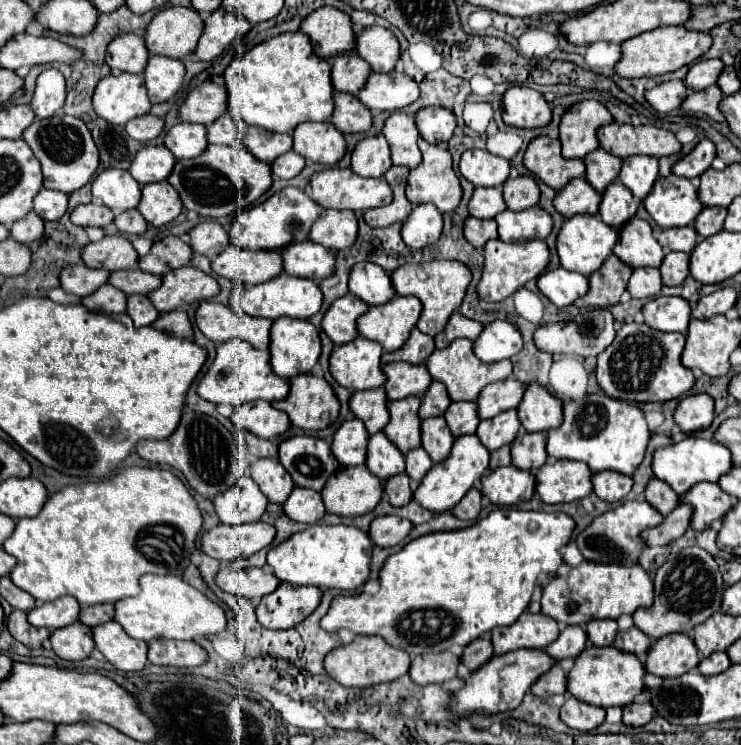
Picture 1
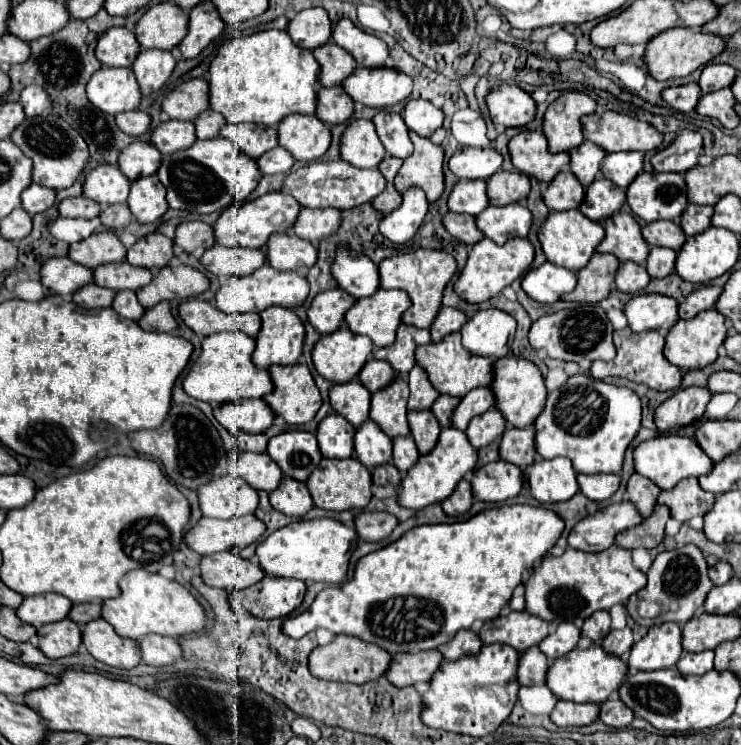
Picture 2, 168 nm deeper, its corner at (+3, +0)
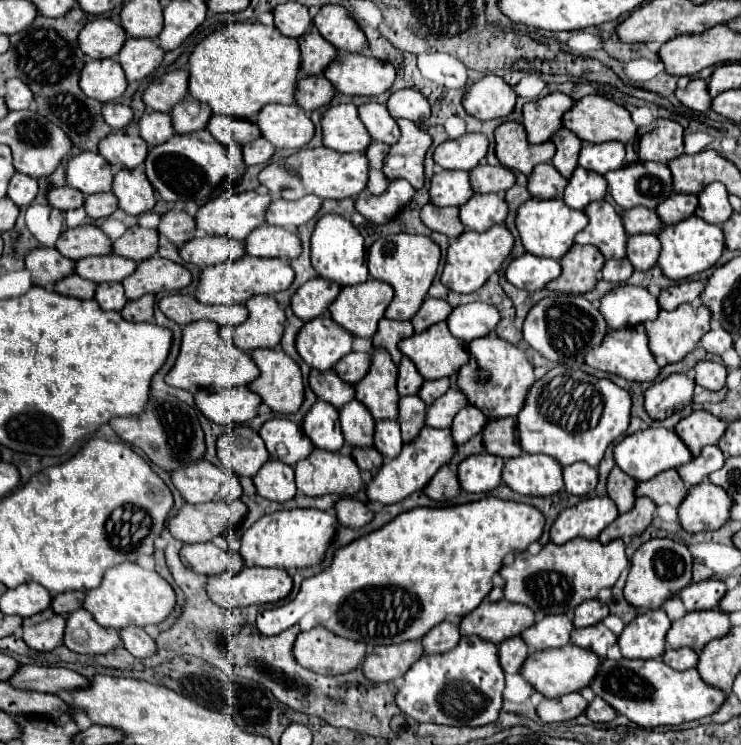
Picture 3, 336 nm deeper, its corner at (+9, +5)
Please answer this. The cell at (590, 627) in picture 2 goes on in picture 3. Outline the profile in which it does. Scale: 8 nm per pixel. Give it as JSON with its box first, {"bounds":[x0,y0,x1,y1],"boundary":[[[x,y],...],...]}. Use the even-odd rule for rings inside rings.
{"bounds":[574,599,608,629],"boundary":[[[592,599],[592,601],[586,601],[582,605],[576,607],[576,613],[574,613],[574,627],[576,629],[582,629],[582,627],[590,627],[602,619],[608,617],[608,605],[598,601],[598,599]]]}

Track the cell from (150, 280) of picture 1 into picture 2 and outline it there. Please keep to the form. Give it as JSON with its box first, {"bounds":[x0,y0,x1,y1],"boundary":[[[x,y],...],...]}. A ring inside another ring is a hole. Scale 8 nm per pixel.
{"bounds":[94,262,152,292],"boundary":[[[112,262],[94,268],[94,284],[110,288],[114,292],[138,290],[150,284],[150,280],[152,280],[152,272],[148,268],[132,266],[128,262]]]}

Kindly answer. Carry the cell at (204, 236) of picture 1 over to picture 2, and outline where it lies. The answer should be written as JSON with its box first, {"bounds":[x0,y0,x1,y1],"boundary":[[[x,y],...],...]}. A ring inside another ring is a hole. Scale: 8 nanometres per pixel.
{"bounds":[174,222,216,252],"boundary":[[[182,222],[176,228],[174,234],[174,244],[180,244],[186,252],[194,252],[194,250],[206,250],[212,244],[216,244],[214,240],[214,230],[210,224],[206,222]]]}

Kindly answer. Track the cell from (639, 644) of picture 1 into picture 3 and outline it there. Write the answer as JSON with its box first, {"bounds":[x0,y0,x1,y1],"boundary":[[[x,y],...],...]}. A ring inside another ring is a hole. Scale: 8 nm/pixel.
{"bounds":[572,623,618,657],"boundary":[[[596,623],[596,625],[586,627],[586,629],[574,629],[574,633],[572,633],[574,645],[590,649],[598,657],[606,657],[608,647],[616,645],[616,641],[618,641],[618,637],[604,623]]]}

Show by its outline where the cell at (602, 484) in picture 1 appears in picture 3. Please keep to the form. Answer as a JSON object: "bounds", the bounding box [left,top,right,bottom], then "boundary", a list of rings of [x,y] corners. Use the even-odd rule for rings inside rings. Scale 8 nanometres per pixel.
{"bounds":[564,463,598,495],"boundary":[[[574,463],[564,467],[564,489],[572,495],[588,495],[598,485],[598,469],[588,463]]]}

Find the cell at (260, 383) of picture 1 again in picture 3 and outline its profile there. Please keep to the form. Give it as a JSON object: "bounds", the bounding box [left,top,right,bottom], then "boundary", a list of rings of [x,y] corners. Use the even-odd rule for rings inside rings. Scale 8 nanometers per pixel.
{"bounds":[166,321,260,389],"boundary":[[[196,321],[182,329],[182,347],[180,355],[176,359],[176,365],[166,375],[166,383],[178,389],[192,389],[192,387],[240,387],[248,385],[256,379],[260,369],[252,363],[252,357],[238,347],[234,347],[232,341],[222,339],[220,327],[214,321]]]}

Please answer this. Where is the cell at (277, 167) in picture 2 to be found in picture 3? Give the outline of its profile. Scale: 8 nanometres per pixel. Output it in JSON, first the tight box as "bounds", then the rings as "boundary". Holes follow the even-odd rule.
{"bounds":[242,137,276,165],"boundary":[[[258,137],[256,141],[246,143],[242,147],[242,153],[244,153],[244,163],[246,165],[264,165],[264,163],[268,163],[272,159],[276,149],[274,149],[274,145],[270,141],[266,141],[264,137]]]}

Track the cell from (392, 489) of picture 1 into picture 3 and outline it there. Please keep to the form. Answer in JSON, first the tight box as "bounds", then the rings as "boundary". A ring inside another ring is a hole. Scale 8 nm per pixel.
{"bounds":[352,449,384,473],"boundary":[[[354,449],[352,457],[356,459],[356,463],[362,471],[370,471],[370,473],[376,473],[378,467],[382,467],[382,463],[384,463],[384,457],[376,449],[358,449],[358,451]]]}

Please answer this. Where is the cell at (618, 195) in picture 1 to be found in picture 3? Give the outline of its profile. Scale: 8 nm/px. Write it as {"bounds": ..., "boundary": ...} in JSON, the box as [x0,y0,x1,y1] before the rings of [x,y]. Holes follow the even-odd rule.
{"bounds":[564,167,608,211],"boundary":[[[578,167],[574,171],[574,175],[570,177],[570,183],[564,191],[564,201],[568,207],[584,211],[584,207],[588,207],[590,203],[604,199],[606,191],[608,191],[608,187],[606,187],[606,179],[602,175]]]}

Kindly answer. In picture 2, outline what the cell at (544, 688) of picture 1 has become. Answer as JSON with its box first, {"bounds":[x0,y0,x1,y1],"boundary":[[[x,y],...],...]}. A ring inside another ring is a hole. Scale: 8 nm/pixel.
{"bounds":[518,646,548,686],"boundary":[[[532,646],[520,654],[520,658],[518,658],[518,682],[522,686],[546,684],[546,672],[548,672],[548,660],[538,650],[538,646]]]}

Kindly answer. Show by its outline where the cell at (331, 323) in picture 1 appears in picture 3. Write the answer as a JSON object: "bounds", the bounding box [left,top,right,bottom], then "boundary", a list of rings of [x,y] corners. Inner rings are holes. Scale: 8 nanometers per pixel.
{"bounds":[290,277,340,321],"boundary":[[[316,277],[306,281],[300,287],[300,291],[292,295],[290,307],[296,317],[300,317],[302,321],[310,321],[318,315],[326,315],[328,307],[338,297],[338,293],[340,293],[340,285],[326,281],[322,277]]]}

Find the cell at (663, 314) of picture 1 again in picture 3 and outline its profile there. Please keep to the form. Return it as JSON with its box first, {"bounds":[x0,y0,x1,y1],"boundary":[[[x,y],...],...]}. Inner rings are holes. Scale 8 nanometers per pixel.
{"bounds":[600,285,660,329],"boundary":[[[620,285],[606,293],[600,303],[600,313],[604,315],[610,329],[636,327],[656,319],[660,313],[658,297],[636,285]]]}

